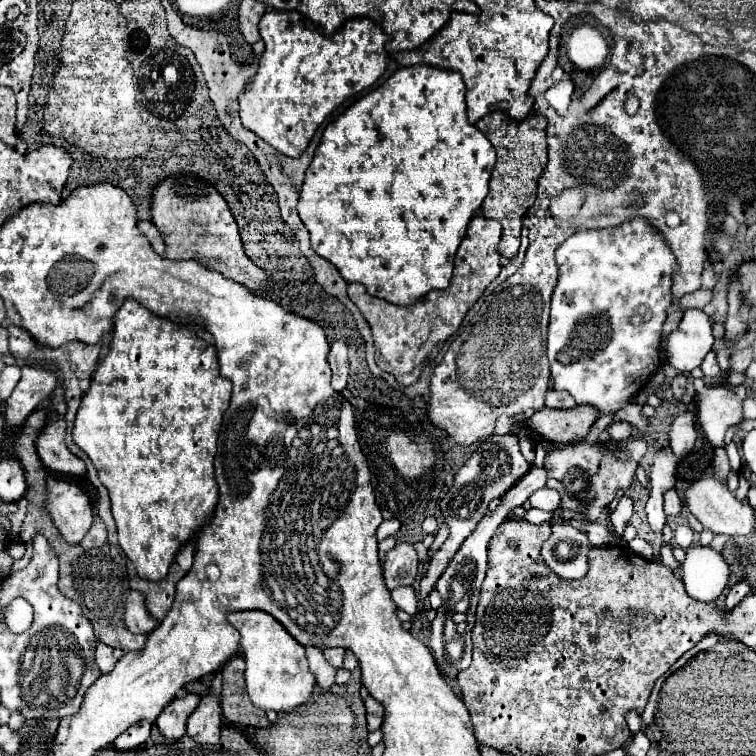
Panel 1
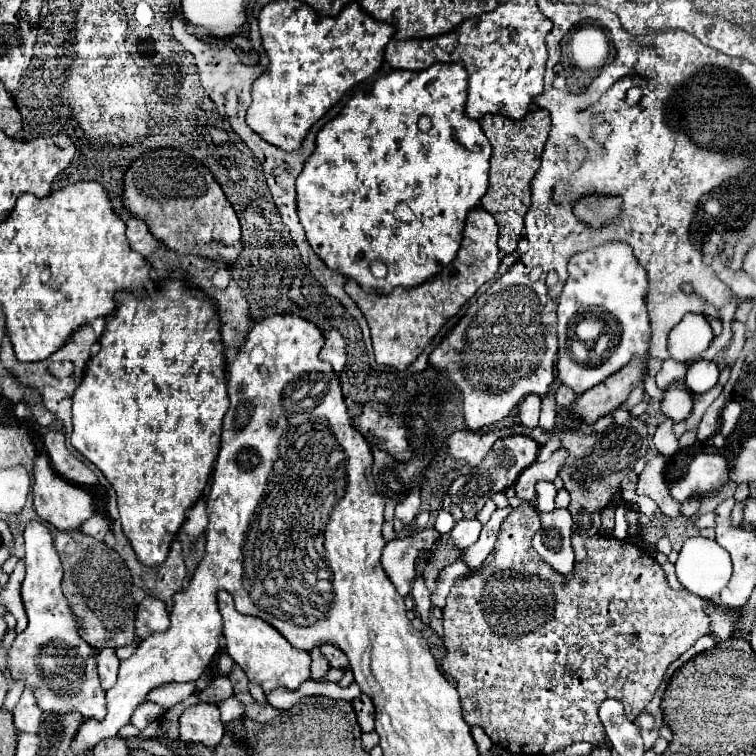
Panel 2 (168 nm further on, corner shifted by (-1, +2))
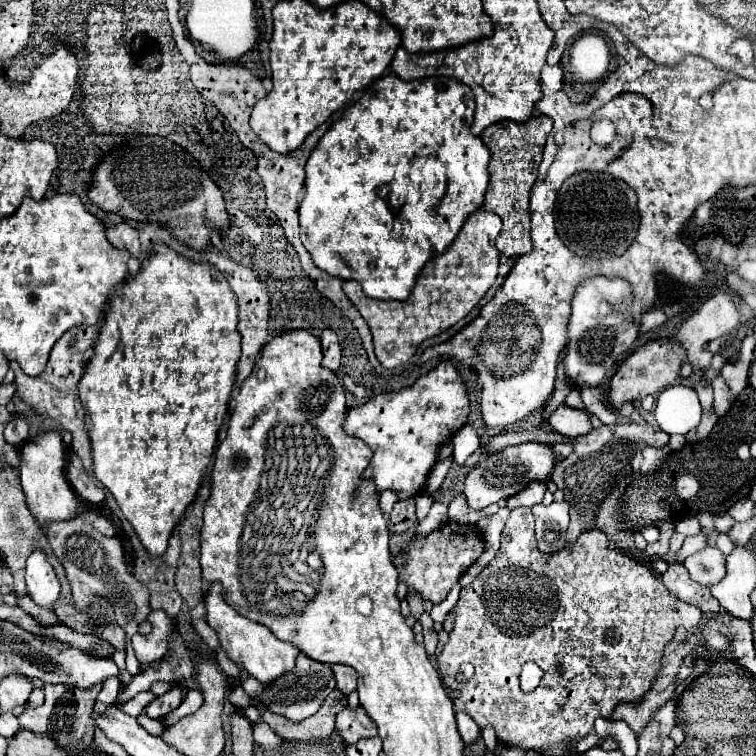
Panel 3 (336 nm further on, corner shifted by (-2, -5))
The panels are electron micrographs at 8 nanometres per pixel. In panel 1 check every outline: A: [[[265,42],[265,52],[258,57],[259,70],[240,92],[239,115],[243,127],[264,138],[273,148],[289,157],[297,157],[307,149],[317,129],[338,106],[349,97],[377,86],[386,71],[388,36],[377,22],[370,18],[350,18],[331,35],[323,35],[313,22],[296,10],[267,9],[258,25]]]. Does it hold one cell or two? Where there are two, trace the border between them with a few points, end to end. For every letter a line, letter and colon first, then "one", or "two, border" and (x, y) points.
A: one

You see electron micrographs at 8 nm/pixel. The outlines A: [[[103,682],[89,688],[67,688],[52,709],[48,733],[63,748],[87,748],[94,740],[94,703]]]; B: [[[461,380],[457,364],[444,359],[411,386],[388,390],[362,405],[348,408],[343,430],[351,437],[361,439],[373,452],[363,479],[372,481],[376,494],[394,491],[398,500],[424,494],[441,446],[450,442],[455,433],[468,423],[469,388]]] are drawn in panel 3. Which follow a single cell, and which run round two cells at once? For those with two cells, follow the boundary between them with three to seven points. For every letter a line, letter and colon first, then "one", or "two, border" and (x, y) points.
A: one
B: one

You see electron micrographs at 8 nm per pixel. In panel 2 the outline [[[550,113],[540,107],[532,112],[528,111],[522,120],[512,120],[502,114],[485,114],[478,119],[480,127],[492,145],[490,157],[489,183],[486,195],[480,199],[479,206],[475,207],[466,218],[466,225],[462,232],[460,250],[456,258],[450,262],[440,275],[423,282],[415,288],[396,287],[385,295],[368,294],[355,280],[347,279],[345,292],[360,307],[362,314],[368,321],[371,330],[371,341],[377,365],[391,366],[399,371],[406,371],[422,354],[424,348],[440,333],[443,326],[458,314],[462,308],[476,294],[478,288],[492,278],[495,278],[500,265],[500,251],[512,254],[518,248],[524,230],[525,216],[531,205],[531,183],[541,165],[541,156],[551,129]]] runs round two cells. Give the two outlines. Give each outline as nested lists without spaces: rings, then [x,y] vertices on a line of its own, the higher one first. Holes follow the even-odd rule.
[[[540,107],[528,111],[522,120],[512,120],[502,114],[485,114],[478,119],[480,127],[492,145],[489,183],[479,206],[492,214],[499,226],[498,249],[512,254],[518,248],[524,230],[525,216],[531,205],[531,183],[541,165],[541,156],[551,129],[550,113]]]
[[[477,206],[468,213],[456,258],[435,278],[415,288],[396,287],[385,295],[368,294],[358,282],[347,279],[345,292],[360,307],[368,321],[377,365],[406,371],[446,322],[456,316],[458,310],[476,294],[478,288],[495,278],[501,261],[498,237],[499,226],[492,214]]]

